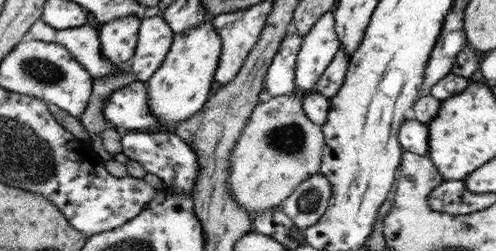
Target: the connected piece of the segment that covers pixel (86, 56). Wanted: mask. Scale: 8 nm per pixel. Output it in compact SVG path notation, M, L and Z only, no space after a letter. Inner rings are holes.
M39 19L31 27L30 32L35 40L66 46L73 56L82 62L83 67L91 73L93 78L131 71L129 61L120 63L120 65L112 65L106 57L102 56L101 36L92 22L69 29L55 29L54 26Z

